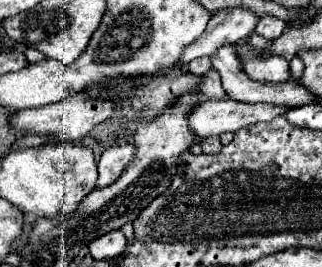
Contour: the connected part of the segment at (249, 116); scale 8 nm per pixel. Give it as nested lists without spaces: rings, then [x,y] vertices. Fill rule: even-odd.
[[[200,97],[186,119],[194,135],[198,139],[206,139],[206,137],[220,137],[222,133],[228,131],[234,133],[258,121],[270,121],[274,117],[280,117],[284,111],[286,107],[250,105],[250,103],[238,103],[234,99],[208,101]]]

